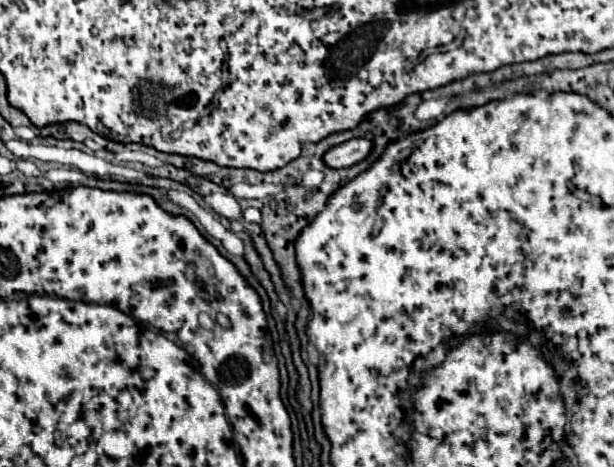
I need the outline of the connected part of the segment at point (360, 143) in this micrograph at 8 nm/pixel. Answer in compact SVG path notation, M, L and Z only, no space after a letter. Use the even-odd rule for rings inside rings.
M353 138L353 140L347 140L343 144L329 148L323 154L323 162L329 168L347 168L347 166L353 166L353 164L361 162L363 158L367 158L369 152L371 152L371 140Z

